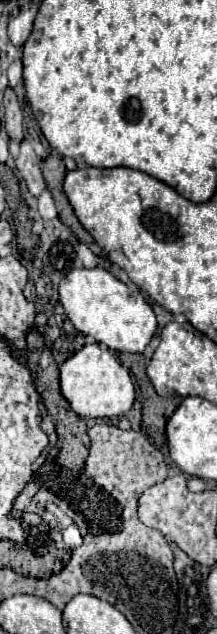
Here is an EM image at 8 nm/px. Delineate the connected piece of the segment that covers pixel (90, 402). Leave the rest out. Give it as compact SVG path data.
M87 343L81 351L61 365L61 393L71 409L81 417L119 417L125 415L135 399L135 387L129 371L101 343Z

